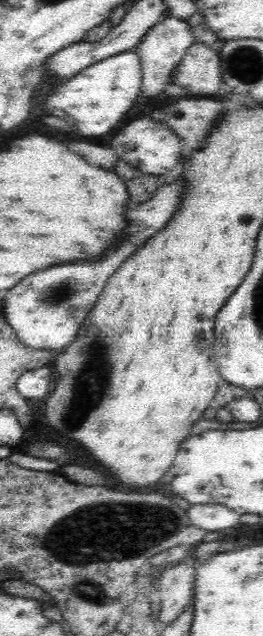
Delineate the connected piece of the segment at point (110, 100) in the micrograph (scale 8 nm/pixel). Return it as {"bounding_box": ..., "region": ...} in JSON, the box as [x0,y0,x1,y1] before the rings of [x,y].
{"bounding_box":[43,50,142,136],"region":[[[135,50],[125,51],[88,66],[77,78],[71,78],[69,82],[57,86],[49,94],[43,108],[49,114],[75,124],[81,136],[103,136],[121,124],[121,118],[133,108],[135,98],[142,95],[141,83],[139,55]]]}

